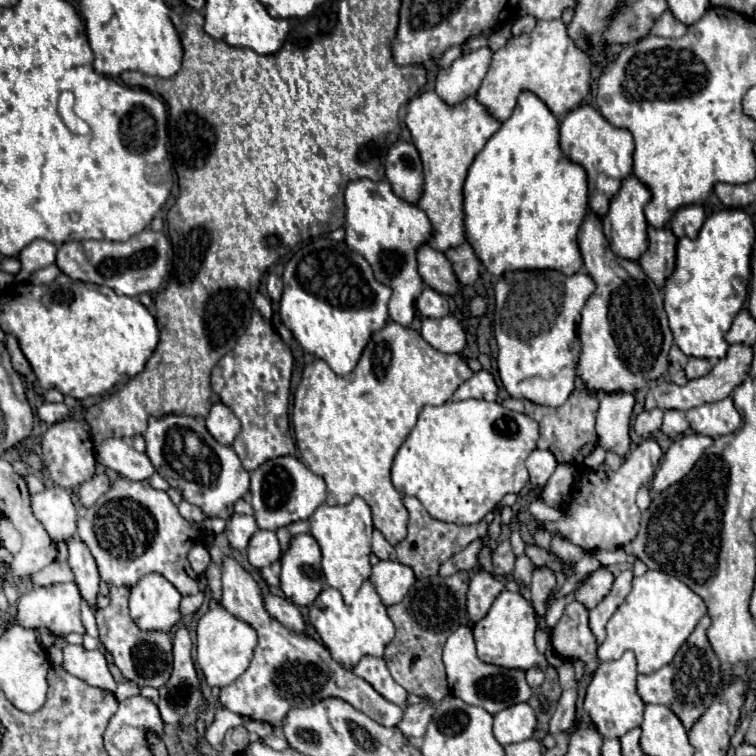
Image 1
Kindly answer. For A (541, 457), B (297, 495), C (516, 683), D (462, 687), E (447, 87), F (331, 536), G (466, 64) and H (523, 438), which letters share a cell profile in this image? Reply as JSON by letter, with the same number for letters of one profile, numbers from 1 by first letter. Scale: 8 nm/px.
{"A":1,"B":2,"C":3,"D":3,"E":4,"F":5,"G":4,"H":6}

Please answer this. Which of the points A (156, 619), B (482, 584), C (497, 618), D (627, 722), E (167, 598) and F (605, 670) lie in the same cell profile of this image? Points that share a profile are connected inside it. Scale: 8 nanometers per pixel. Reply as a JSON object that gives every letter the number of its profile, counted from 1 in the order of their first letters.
{"A":1,"B":2,"C":3,"D":4,"E":1,"F":4}

